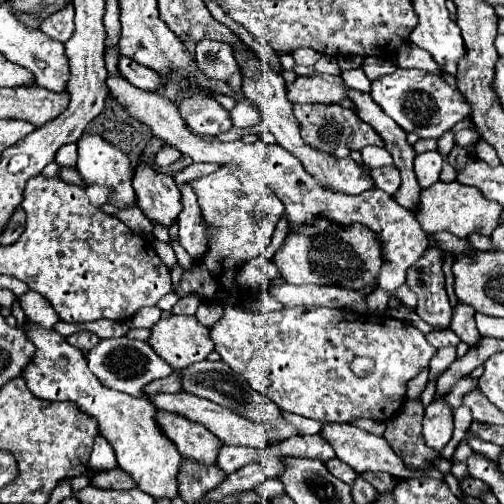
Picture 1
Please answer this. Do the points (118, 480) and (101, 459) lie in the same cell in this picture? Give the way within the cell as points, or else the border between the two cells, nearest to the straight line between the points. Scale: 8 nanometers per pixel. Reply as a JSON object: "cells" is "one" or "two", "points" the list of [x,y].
{"cells":"two","points":[[91,473],[97,472],[101,474],[102,472],[112,471],[113,469],[118,468]]}

